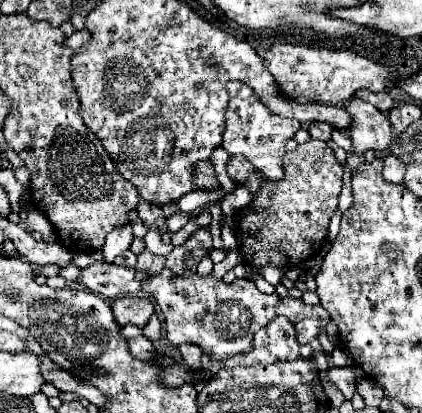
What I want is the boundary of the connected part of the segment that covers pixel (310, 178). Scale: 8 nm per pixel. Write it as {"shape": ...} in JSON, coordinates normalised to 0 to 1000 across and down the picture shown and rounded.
{"shape":[[[735,334],[725,349],[711,349],[701,363],[678,368],[673,431],[664,441],[630,441],[621,431],[607,431],[602,402],[578,378],[550,378],[540,387],[540,421],[555,441],[583,446],[602,470],[602,489],[583,508],[573,508],[573,523],[564,523],[564,552],[559,552],[569,615],[578,620],[583,639],[592,639],[611,663],[621,663],[621,644],[630,634],[659,649],[697,649],[758,610],[758,600],[773,586],[782,523],[801,504],[801,470],[810,460],[810,421],[815,421],[815,402],[796,387],[782,354]]]}

